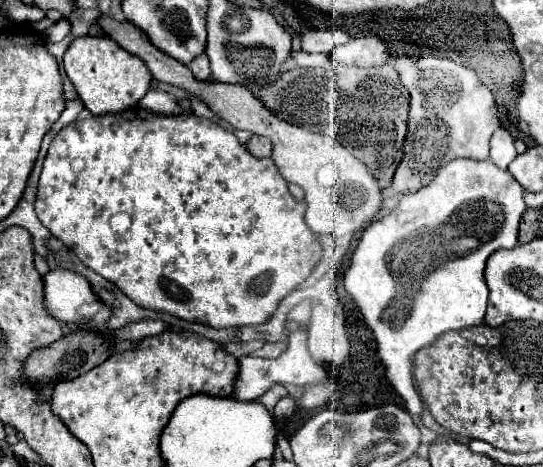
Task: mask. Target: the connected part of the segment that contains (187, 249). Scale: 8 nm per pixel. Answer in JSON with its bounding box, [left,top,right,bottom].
[36,107,327,329]

